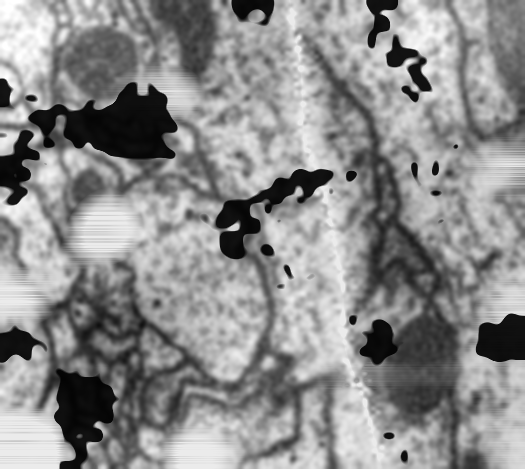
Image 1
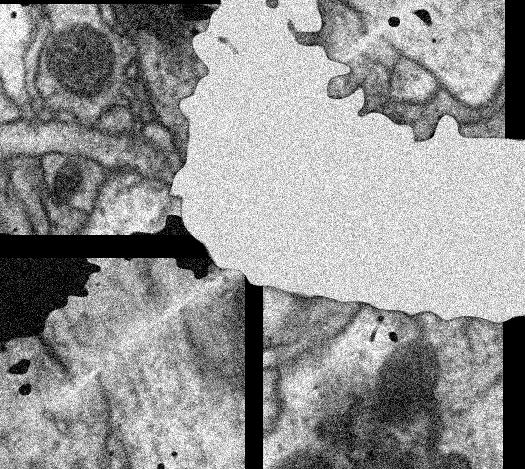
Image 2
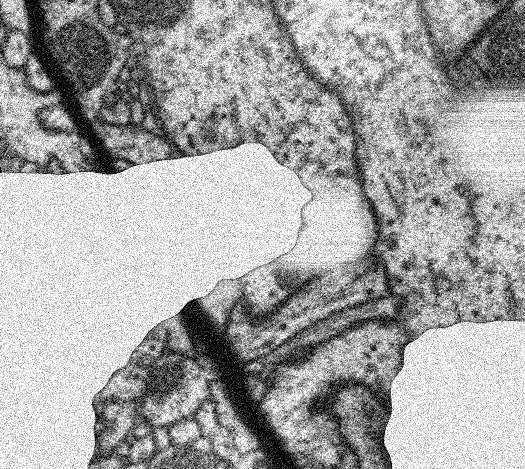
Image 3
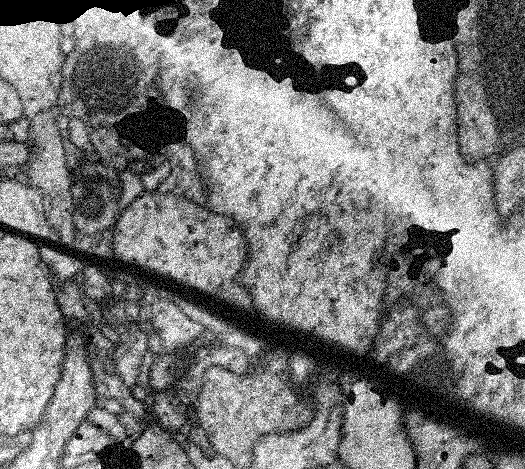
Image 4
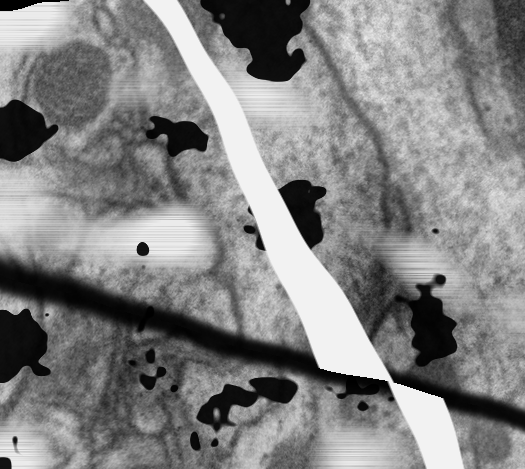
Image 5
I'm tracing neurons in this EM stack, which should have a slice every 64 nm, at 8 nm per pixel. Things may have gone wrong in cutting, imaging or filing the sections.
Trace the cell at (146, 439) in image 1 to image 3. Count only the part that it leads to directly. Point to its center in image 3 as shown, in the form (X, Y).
(184, 433)

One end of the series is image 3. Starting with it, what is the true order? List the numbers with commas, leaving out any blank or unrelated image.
3, 2, 5, 1, 4

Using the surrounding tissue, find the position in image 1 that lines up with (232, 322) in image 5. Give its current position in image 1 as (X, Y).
(262, 294)

